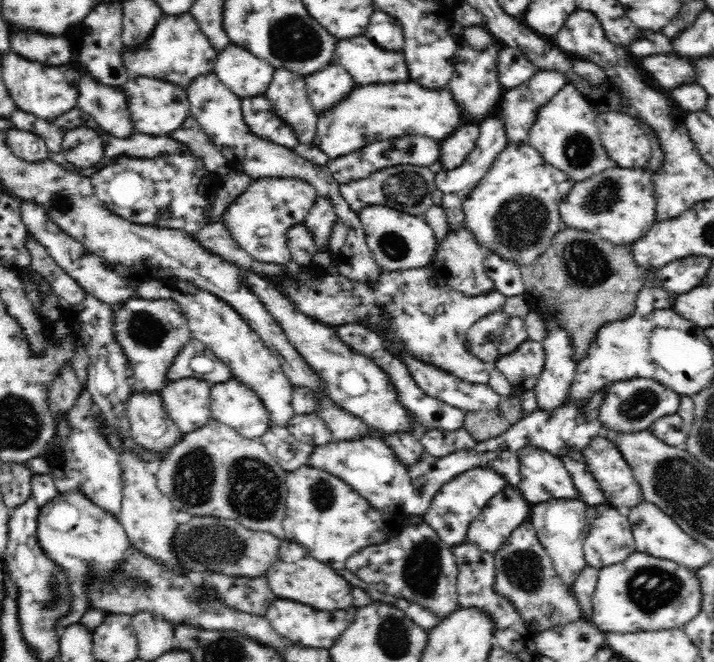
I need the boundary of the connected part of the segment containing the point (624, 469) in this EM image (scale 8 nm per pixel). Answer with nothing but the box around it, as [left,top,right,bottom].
[584,436,643,512]

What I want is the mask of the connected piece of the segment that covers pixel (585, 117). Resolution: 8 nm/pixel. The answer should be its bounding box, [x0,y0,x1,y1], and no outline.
[527,83,616,182]

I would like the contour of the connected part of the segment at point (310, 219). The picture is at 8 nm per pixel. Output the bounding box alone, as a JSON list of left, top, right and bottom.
[303,196,337,252]

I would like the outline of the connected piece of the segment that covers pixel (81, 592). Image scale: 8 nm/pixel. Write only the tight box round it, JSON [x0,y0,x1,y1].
[36,492,131,638]

